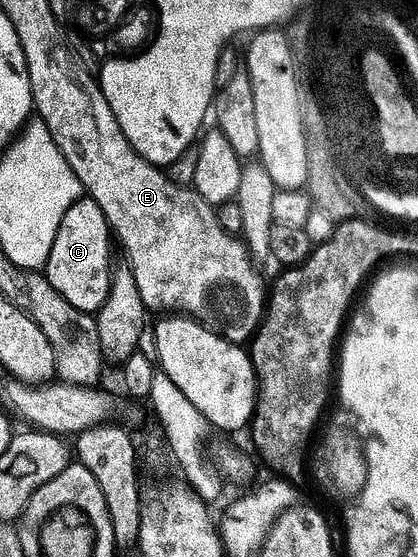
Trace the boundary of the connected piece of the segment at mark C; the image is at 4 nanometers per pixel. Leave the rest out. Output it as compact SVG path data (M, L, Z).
M82 197L72 205L70 212L66 212L66 216L62 216L62 228L58 228L58 236L54 236L54 248L50 248L50 260L46 267L46 275L50 284L61 293L74 306L84 313L96 316L106 304L106 300L110 296L110 288L112 287L112 276L114 273L114 265L112 266L112 242L114 246L114 231L106 220L106 212L102 212L102 208L98 208L98 204L90 197Z

